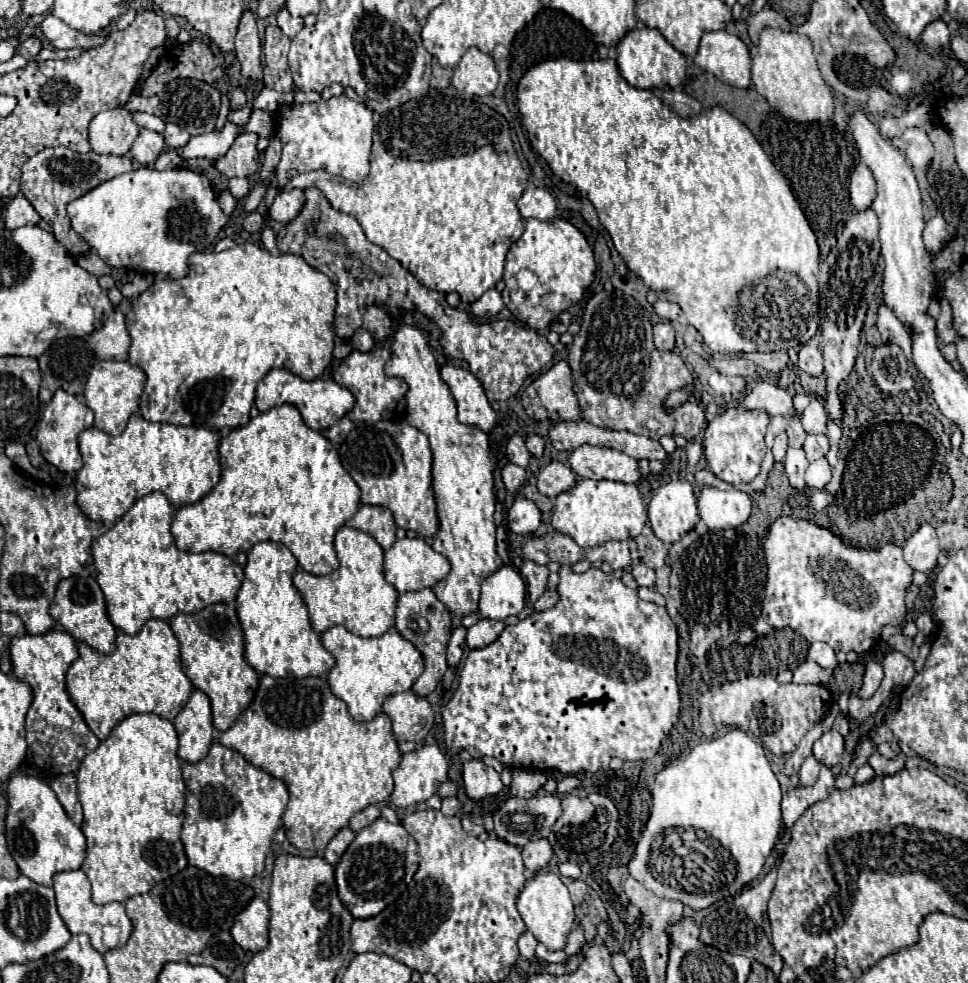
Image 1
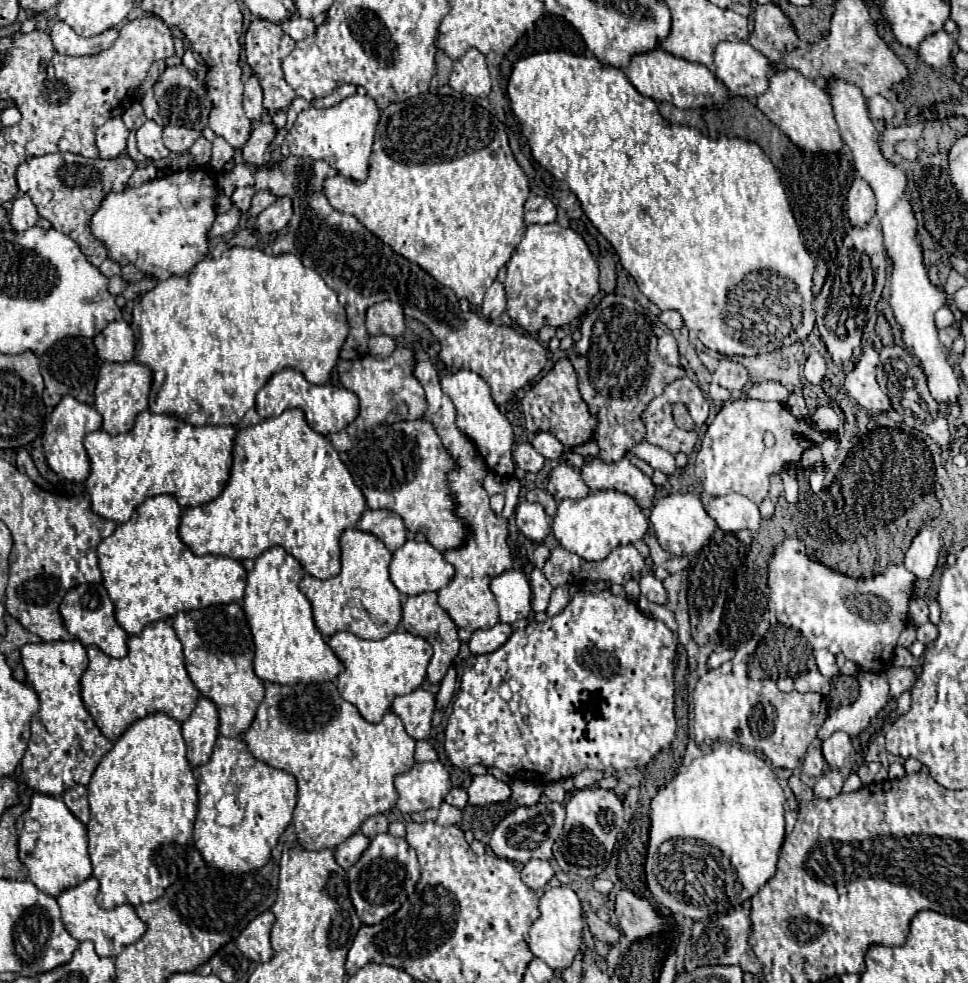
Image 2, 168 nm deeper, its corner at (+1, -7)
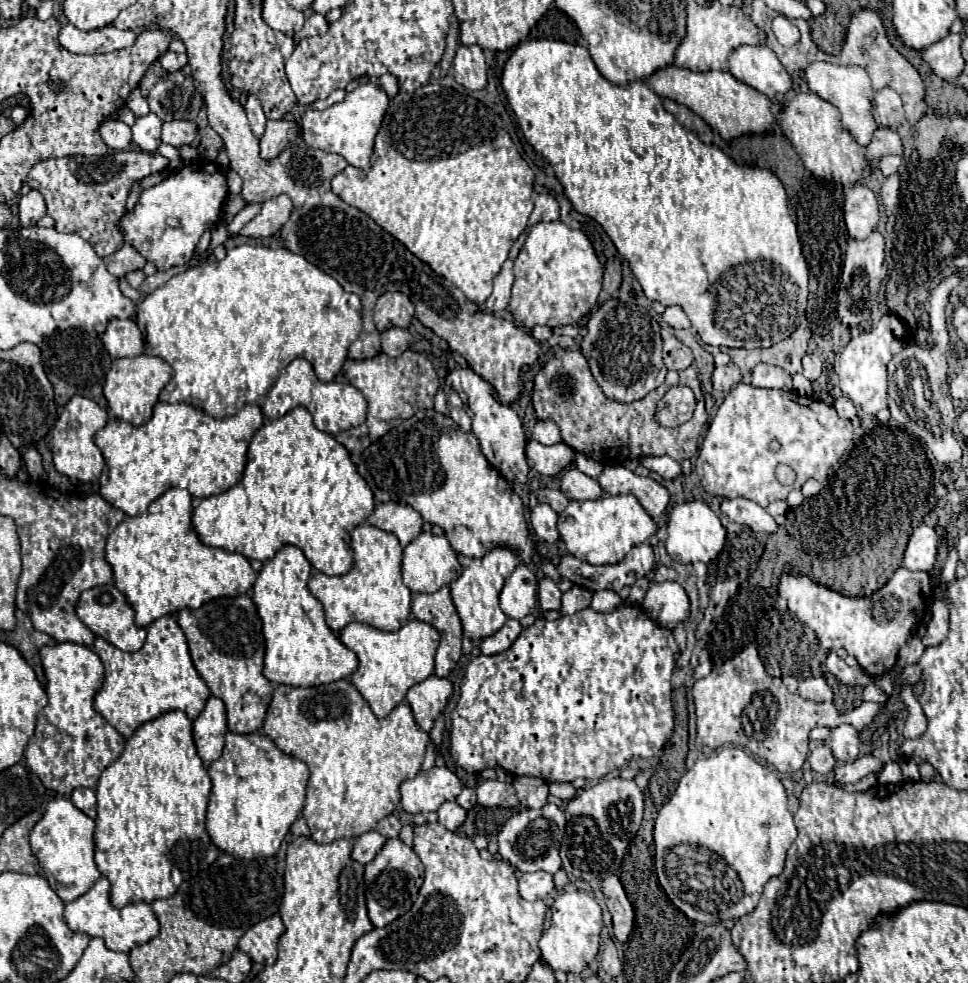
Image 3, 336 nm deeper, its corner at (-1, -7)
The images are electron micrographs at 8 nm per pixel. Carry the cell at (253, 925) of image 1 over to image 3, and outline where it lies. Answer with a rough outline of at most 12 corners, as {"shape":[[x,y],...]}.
{"shape":[[280,914],[252,926],[238,948],[258,964],[276,962]]}

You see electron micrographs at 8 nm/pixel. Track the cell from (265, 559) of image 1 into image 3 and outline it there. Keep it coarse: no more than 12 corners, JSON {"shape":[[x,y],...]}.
{"shape":[[296,546],[264,562],[252,600],[264,676],[320,686],[358,658],[308,592]]}

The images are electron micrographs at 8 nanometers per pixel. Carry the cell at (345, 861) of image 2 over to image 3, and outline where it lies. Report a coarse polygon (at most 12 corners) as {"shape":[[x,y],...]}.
{"shape":[[366,832],[354,840],[352,860],[368,864],[386,838]]}

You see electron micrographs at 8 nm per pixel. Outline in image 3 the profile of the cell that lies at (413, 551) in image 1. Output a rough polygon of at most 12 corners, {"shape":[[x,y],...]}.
{"shape":[[422,532],[404,548],[410,592],[436,592],[462,574],[446,536]]}

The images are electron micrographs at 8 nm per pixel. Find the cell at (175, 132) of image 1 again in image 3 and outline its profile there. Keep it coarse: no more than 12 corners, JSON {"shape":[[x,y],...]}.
{"shape":[[188,120],[164,122],[162,142],[194,144],[198,128]]}

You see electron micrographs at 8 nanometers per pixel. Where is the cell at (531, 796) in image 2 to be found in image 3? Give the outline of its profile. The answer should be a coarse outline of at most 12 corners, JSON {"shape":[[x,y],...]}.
{"shape":[[514,778],[522,806],[546,804],[548,784],[542,778]]}

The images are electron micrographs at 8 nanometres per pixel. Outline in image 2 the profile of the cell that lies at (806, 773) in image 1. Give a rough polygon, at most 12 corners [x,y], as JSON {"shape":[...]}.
{"shape":[[810,746],[802,772],[820,776],[826,770],[822,750]]}

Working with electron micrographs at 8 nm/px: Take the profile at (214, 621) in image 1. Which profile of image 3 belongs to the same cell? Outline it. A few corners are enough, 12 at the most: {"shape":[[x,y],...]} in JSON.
{"shape":[[248,594],[180,610],[196,672],[228,730],[258,732],[272,698]]}

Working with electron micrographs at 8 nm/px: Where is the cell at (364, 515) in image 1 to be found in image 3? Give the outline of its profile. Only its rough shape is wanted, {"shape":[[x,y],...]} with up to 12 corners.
{"shape":[[398,502],[378,504],[368,524],[402,546],[422,530],[420,514]]}

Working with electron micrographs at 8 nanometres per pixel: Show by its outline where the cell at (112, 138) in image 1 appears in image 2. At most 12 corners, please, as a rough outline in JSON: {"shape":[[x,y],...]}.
{"shape":[[110,118],[96,130],[100,158],[116,158],[126,150],[128,128]]}

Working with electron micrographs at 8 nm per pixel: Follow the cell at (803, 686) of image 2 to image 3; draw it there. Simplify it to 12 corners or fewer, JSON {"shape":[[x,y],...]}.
{"shape":[[822,676],[800,682],[802,698],[832,700],[832,688]]}

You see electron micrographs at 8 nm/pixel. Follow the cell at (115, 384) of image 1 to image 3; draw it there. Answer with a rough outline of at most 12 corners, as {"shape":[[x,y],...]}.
{"shape":[[162,358],[112,362],[108,412],[130,426],[152,416],[172,378]]}

